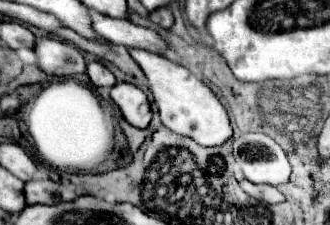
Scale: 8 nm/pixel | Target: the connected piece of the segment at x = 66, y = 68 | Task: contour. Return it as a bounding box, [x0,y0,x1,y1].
[34,37,86,77]

